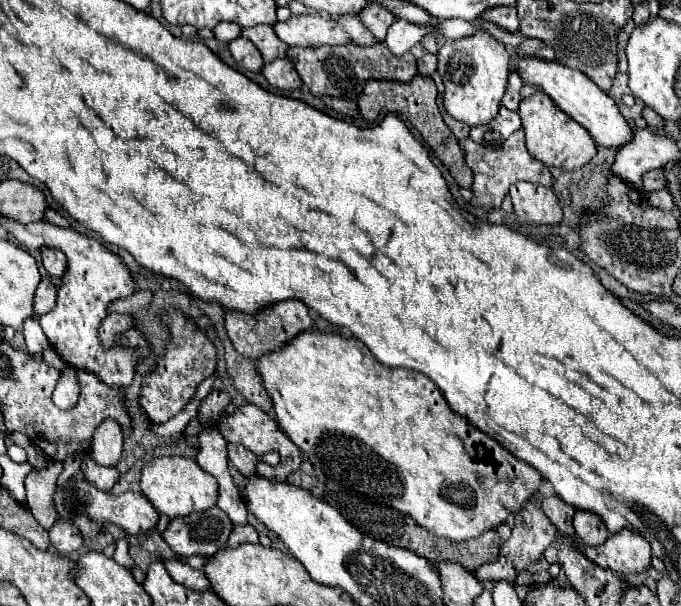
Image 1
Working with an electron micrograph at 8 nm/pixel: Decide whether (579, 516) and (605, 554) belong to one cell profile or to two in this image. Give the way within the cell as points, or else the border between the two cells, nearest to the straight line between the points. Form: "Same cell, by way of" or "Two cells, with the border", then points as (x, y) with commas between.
Two cells, with the border (575, 534), (579, 537), (579, 540), (584, 545), (590, 547), (597, 547), (603, 545), (606, 542), (606, 539), (609, 537), (609, 534)

